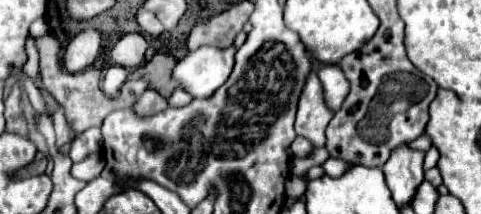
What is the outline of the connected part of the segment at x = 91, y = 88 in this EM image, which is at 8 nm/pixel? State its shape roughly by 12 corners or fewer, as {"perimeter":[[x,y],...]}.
{"perimeter":[[34,39],[44,89],[76,135],[132,107],[142,87],[100,89],[100,71],[64,73],[60,43]]}

